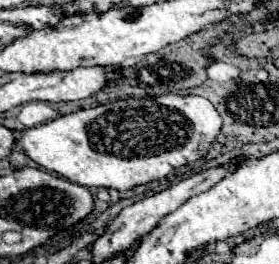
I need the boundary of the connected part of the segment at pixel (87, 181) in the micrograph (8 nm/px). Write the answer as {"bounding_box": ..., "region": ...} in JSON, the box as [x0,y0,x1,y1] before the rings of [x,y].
{"bounding_box":[16,93,222,191],"region":[[[168,93],[160,97],[114,101],[92,109],[80,109],[70,115],[62,115],[50,123],[24,129],[22,133],[18,133],[16,147],[22,149],[34,163],[70,179],[72,183],[84,187],[106,187],[126,191],[142,183],[162,179],[172,169],[178,169],[186,163],[200,159],[218,137],[220,127],[222,119],[208,99],[196,95],[182,97]]]}

